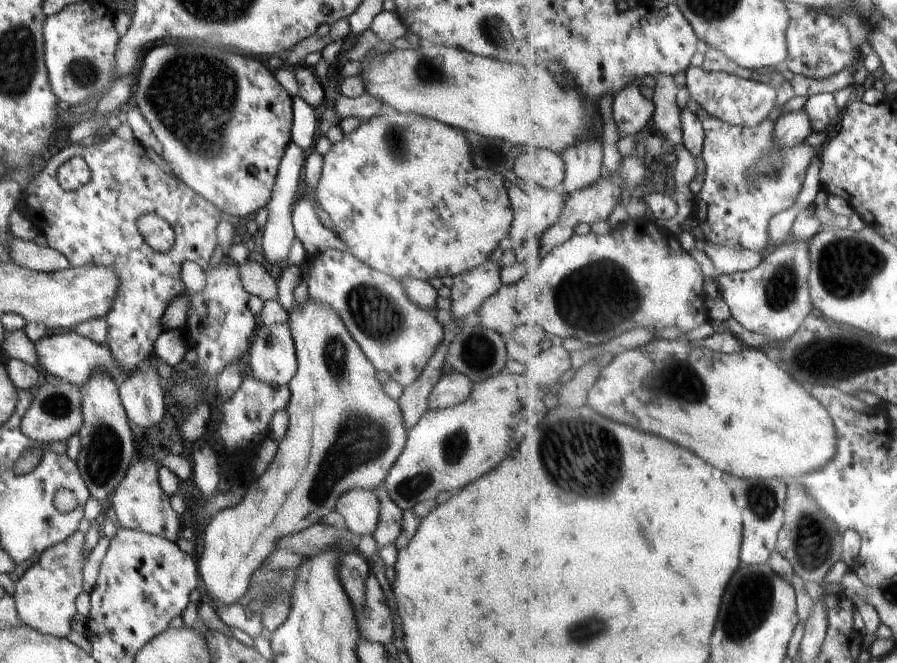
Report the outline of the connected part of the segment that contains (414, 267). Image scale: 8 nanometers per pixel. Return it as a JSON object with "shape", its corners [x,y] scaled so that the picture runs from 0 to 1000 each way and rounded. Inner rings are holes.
{"shape":[[[431,166],[421,176],[404,184],[397,196],[384,202],[384,210],[369,220],[368,228],[360,237],[361,252],[357,262],[356,275],[350,288],[352,303],[366,323],[371,339],[371,350],[387,373],[389,383],[397,389],[406,403],[427,412],[440,422],[448,424],[453,419],[477,424],[480,419],[495,419],[498,416],[511,418],[517,410],[523,410],[545,391],[546,383],[556,371],[557,362],[566,353],[569,341],[573,336],[572,315],[565,293],[567,268],[553,262],[546,253],[533,253],[527,247],[525,217],[514,202],[513,196],[491,186],[485,179],[470,176],[460,170],[446,170]],[[546,278],[544,296],[551,299],[548,305],[540,302],[530,281]]]}

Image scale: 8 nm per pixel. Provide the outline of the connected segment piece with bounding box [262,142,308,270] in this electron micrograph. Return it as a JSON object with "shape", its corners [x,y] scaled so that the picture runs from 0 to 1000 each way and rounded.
{"shape":[[[326,216],[318,225],[318,232],[314,235],[311,256],[308,268],[308,279],[302,291],[301,303],[297,314],[299,315],[299,333],[294,341],[293,354],[293,377],[297,394],[301,400],[310,398],[313,407],[321,404],[320,388],[326,370],[327,360],[330,357],[328,339],[326,338],[326,308],[330,300],[332,284],[337,284],[337,264],[340,247],[340,240],[343,229],[337,228],[329,216]]]}

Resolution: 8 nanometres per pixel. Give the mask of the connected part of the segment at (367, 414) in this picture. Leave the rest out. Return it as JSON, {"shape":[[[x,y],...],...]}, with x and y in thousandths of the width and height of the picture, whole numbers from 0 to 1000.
{"shape":[[[343,446],[338,457],[332,457],[322,471],[322,493],[330,531],[331,561],[326,575],[320,581],[324,593],[324,603],[319,615],[322,629],[322,643],[320,655],[312,664],[312,671],[304,697],[292,718],[284,721],[278,730],[278,738],[271,754],[261,766],[252,766],[241,774],[235,783],[236,787],[230,793],[227,799],[227,830],[225,839],[220,848],[220,860],[230,884],[230,890],[236,900],[234,913],[239,916],[247,914],[265,914],[265,908],[272,900],[280,884],[280,873],[293,848],[300,840],[302,833],[308,827],[308,817],[317,808],[336,802],[350,790],[358,789],[359,781],[367,775],[376,760],[377,751],[386,742],[394,738],[414,738],[415,741],[424,736],[429,727],[430,718],[435,706],[441,698],[446,685],[450,680],[454,658],[449,646],[447,623],[441,605],[434,600],[426,587],[426,579],[419,572],[419,558],[415,549],[408,541],[399,519],[392,511],[389,499],[381,487],[379,477],[365,459],[356,454],[347,452]]]}

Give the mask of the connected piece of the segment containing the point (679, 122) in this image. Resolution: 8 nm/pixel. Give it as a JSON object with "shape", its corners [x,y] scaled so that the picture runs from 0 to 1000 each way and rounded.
{"shape":[[[737,110],[732,118],[730,136],[730,157],[732,169],[730,186],[748,220],[763,222],[764,201],[761,196],[761,179],[758,160],[756,160],[756,127],[750,113]]]}

